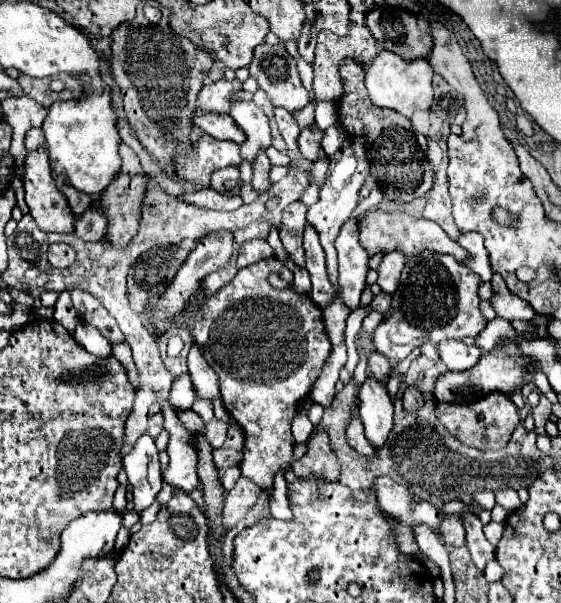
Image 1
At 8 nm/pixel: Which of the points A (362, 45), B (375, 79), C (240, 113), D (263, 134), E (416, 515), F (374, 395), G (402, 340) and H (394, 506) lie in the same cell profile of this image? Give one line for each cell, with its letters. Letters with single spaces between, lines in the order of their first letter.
A
B
C D
E H
F
G

